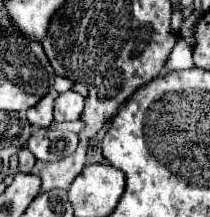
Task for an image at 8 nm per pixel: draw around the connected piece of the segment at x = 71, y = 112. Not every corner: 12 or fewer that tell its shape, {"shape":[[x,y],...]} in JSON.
{"shape":[[76,91],[56,97],[54,119],[76,121],[84,111],[84,97]]}

